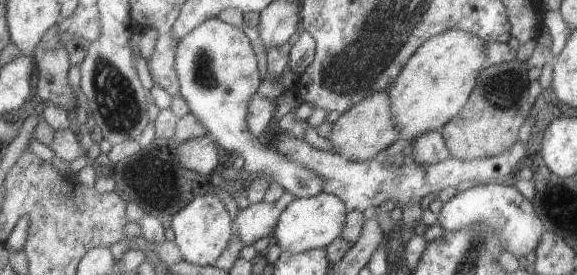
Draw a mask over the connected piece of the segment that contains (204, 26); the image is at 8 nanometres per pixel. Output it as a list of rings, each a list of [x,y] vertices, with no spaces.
[[[219,17],[207,19],[180,40],[176,69],[181,83],[180,94],[189,103],[191,112],[205,125],[208,135],[218,146],[228,150],[233,156],[240,155],[242,157],[244,161],[243,173],[247,173],[250,178],[264,173],[295,198],[314,197],[321,193],[323,181],[313,171],[301,167],[297,161],[289,161],[278,150],[265,144],[263,138],[255,139],[253,135],[249,137],[249,133],[245,133],[245,131],[250,131],[248,125],[245,125],[245,117],[248,117],[248,105],[252,101],[253,93],[257,91],[257,85],[259,85],[259,73],[257,73],[257,61],[255,61],[253,49],[249,45],[247,35],[243,35],[241,27],[229,25],[229,23],[221,21]]]

